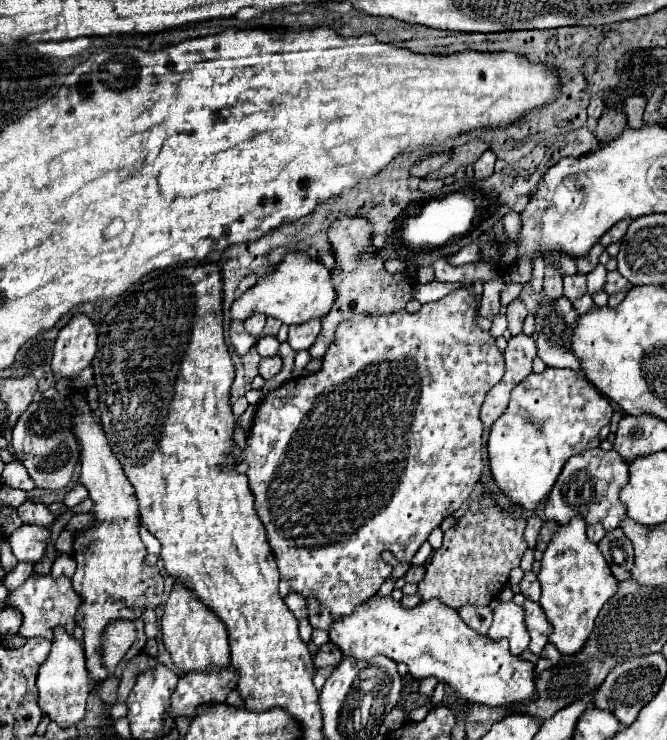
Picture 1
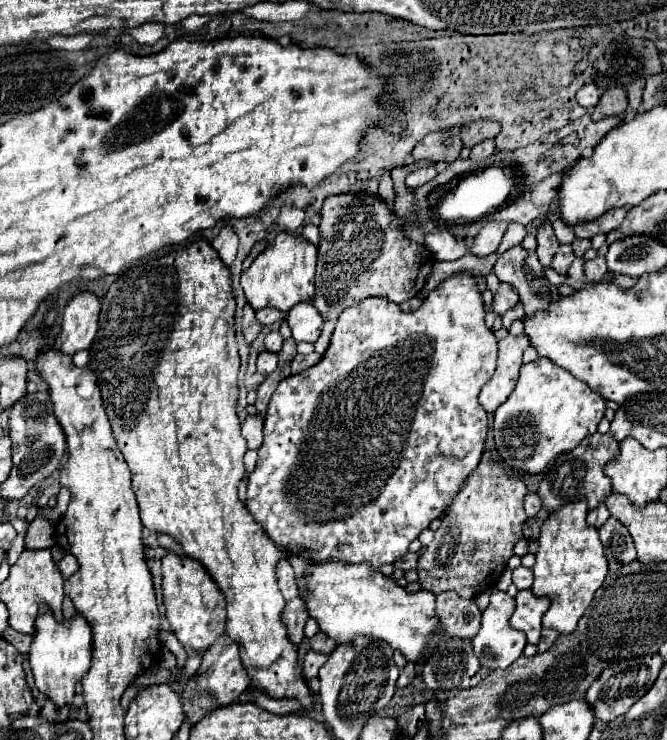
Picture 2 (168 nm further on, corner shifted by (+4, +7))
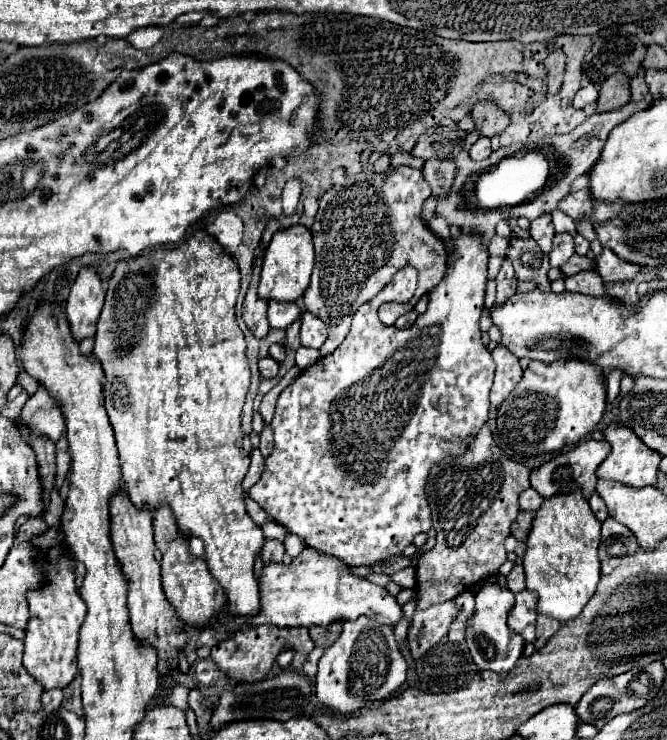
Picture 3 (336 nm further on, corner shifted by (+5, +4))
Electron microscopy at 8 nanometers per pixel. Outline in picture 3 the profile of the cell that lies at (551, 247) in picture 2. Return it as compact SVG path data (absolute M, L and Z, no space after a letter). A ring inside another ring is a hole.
M542 214L540 218L536 218L532 224L530 224L530 236L538 242L540 250L544 254L550 254L552 250L552 240L554 240L554 226L552 226L552 216L550 214Z

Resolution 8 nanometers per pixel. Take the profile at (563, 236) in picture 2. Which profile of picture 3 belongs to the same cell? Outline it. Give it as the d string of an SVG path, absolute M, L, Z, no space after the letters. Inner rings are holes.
M554 210L552 212L552 218L554 218L554 228L556 228L558 234L564 234L566 232L570 236L576 236L576 224L574 224L574 220L570 216L566 216L560 210Z

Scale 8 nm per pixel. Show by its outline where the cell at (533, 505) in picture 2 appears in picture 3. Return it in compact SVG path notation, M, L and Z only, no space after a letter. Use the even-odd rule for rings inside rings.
M528 488L520 494L520 508L522 510L534 510L536 512L542 502L544 502L544 498L534 488Z

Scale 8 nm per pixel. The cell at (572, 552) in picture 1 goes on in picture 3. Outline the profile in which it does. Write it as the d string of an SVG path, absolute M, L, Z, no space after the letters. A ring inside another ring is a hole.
M580 490L568 496L552 496L542 502L526 540L528 548L524 554L526 590L538 594L538 614L558 622L568 622L582 612L602 576L598 544L600 522Z

